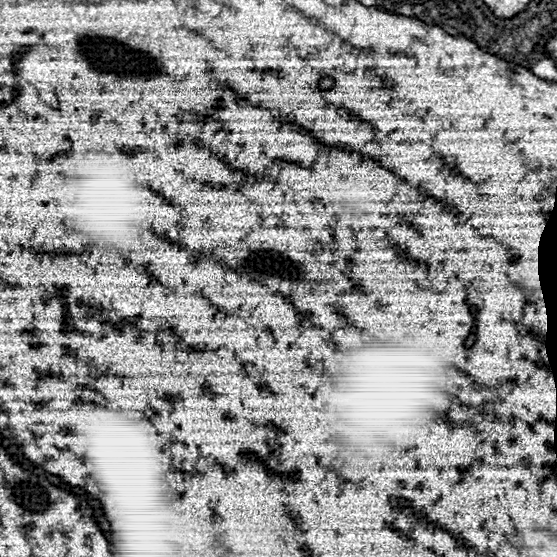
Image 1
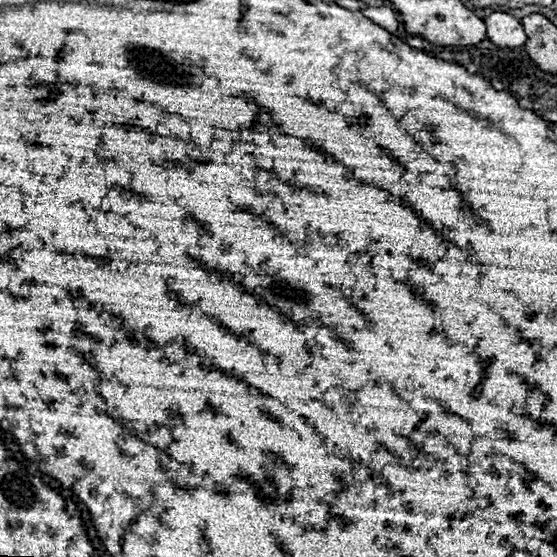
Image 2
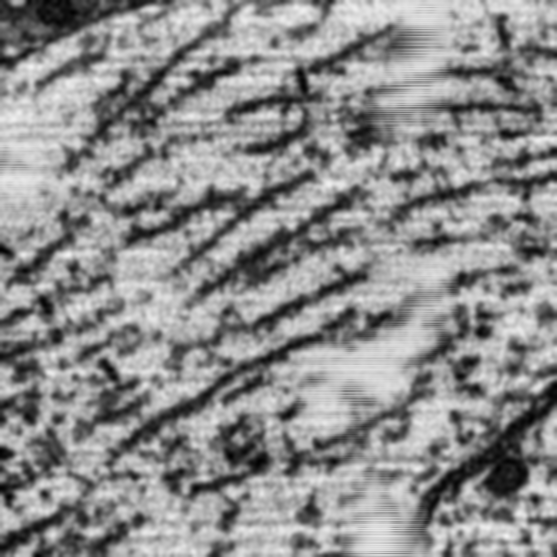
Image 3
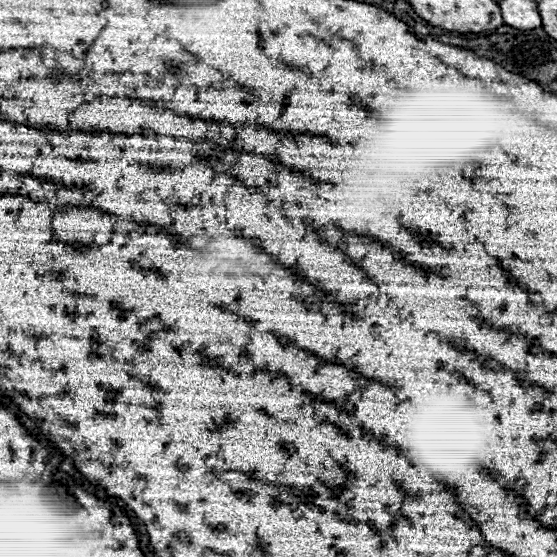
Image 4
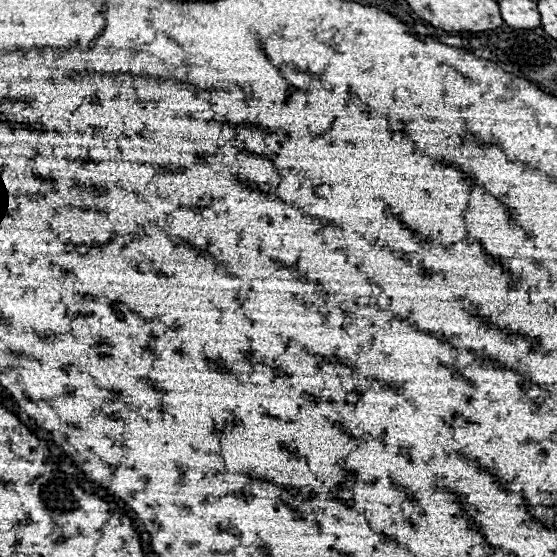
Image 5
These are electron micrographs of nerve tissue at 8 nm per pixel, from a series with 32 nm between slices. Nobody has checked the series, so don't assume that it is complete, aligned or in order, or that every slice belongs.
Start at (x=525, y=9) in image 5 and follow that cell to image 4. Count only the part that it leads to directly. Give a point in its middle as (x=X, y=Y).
(x=520, y=13)

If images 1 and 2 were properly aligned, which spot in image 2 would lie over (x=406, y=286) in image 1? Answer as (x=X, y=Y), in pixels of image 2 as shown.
(x=418, y=330)

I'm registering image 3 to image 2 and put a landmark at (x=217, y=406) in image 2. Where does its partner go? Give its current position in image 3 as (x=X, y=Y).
(x=313, y=376)

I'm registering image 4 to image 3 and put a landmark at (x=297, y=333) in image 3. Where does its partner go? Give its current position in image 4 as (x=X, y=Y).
(x=276, y=365)

